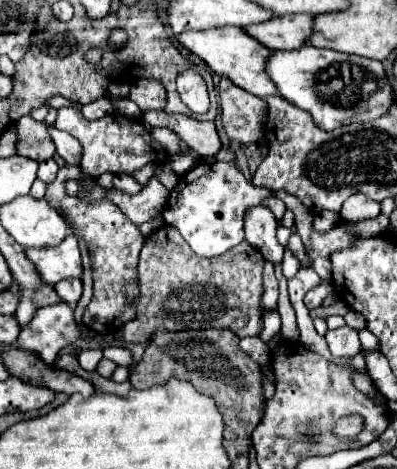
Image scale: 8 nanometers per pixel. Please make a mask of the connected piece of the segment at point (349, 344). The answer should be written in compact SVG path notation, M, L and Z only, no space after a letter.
M343 326L337 330L327 330L325 340L327 340L333 356L355 356L361 350L357 330L349 328L349 326Z

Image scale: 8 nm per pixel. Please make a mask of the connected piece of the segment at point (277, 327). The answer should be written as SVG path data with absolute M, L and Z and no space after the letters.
M271 312L271 314L263 314L263 328L259 332L259 338L263 342L269 342L273 336L277 336L281 332L281 320L279 320L279 312Z

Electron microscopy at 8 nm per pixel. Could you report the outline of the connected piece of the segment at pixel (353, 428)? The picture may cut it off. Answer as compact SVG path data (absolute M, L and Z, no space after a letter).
M349 416L349 418L343 418L339 422L339 426L335 426L335 432L339 436L347 436L347 438L353 438L355 434L359 434L359 430L363 428L363 420L359 416Z

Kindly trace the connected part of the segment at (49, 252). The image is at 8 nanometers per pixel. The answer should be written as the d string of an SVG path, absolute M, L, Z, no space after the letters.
M73 234L65 236L61 244L57 246L45 246L45 248L25 248L27 260L31 260L37 268L37 274L41 282L55 284L69 276L81 276L81 256L79 256L79 244Z

